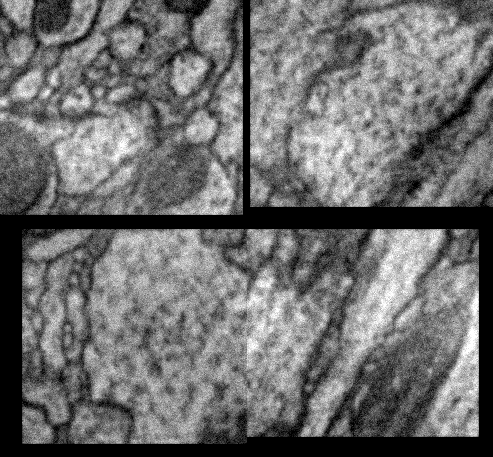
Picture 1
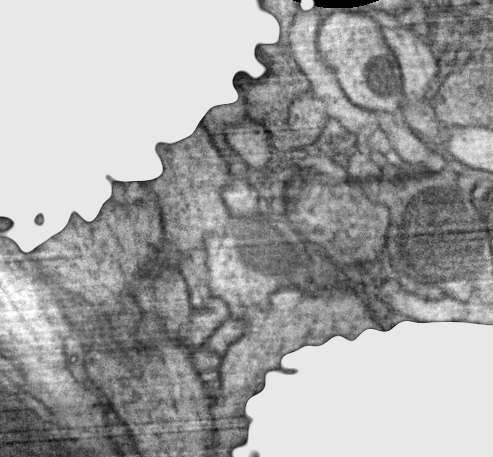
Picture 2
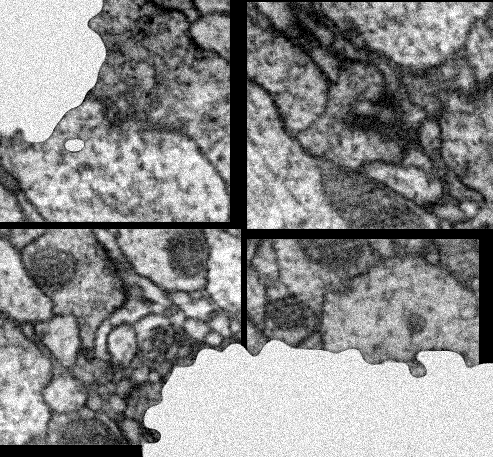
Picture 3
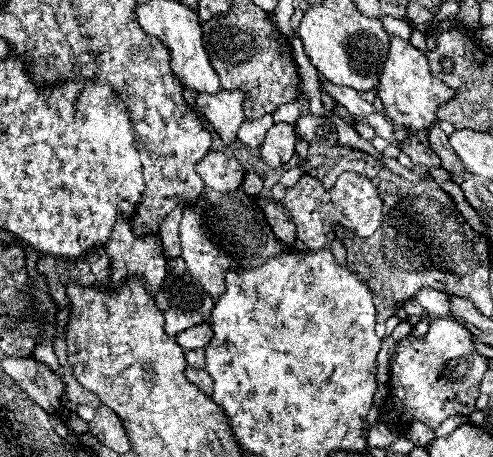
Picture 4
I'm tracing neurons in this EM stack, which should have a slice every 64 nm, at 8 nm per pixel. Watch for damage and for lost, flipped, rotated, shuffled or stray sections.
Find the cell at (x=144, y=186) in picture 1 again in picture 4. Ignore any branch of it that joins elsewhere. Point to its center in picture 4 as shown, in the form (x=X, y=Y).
(x=225, y=233)

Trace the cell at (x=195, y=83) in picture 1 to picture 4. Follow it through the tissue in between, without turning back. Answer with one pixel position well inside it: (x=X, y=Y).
(x=225, y=111)

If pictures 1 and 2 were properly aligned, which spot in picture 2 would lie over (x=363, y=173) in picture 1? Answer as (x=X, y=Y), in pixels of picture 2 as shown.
(x=89, y=263)

